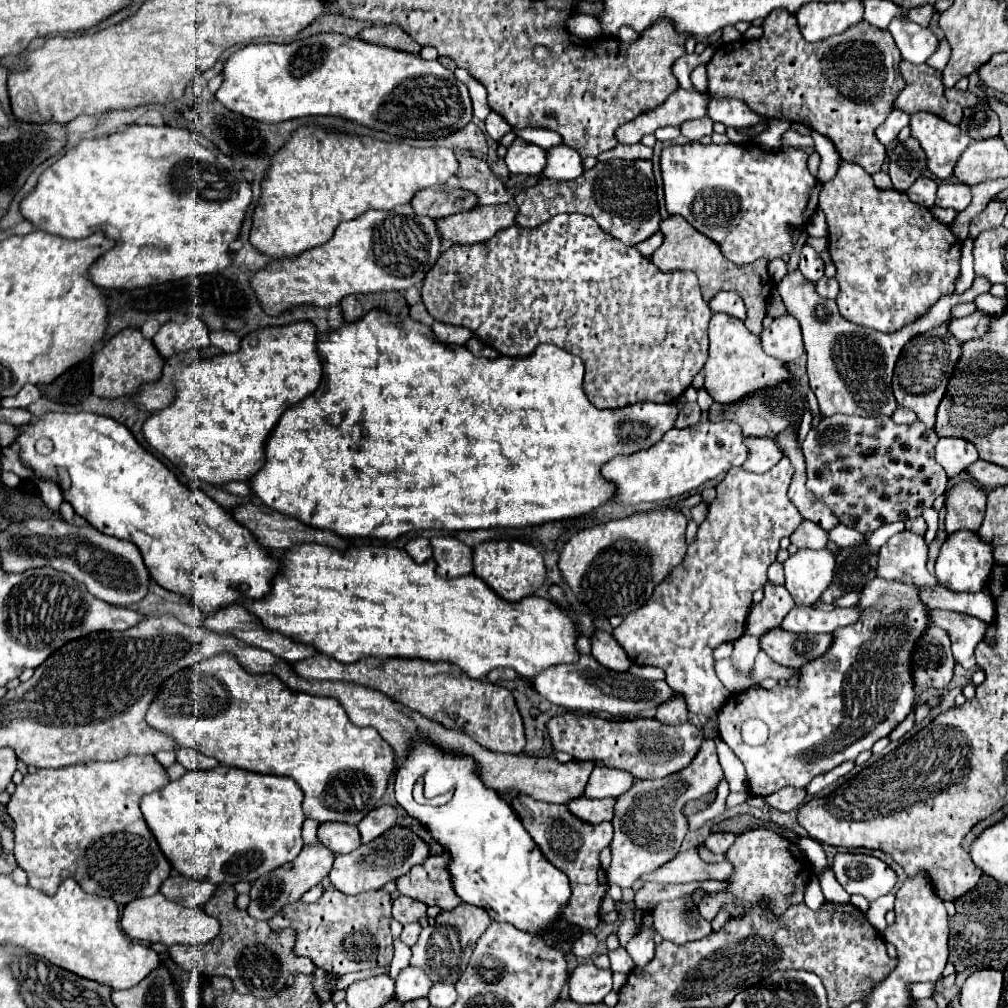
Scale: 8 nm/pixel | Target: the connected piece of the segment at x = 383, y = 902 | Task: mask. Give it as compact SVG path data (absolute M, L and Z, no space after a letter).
M324 888L320 900L312 904L296 902L286 904L278 916L268 920L270 928L296 930L296 956L310 958L318 968L330 974L350 974L392 962L392 936L390 936L390 894L384 890L348 896L338 888Z

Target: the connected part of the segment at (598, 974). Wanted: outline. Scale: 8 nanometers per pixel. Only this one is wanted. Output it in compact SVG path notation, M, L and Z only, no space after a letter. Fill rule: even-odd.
M592 962L580 964L570 980L570 998L578 1004L596 1004L612 990L612 972L596 968Z

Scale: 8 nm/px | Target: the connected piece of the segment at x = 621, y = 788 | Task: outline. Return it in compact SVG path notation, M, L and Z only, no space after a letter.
M594 766L590 780L582 792L584 798L608 798L608 796L620 796L632 786L634 778L628 772L622 772L618 768L598 768Z

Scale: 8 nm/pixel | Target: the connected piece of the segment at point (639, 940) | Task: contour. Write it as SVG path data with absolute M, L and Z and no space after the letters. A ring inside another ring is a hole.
M640 930L628 944L626 944L628 954L632 956L634 964L642 968L648 964L654 956L654 930Z

